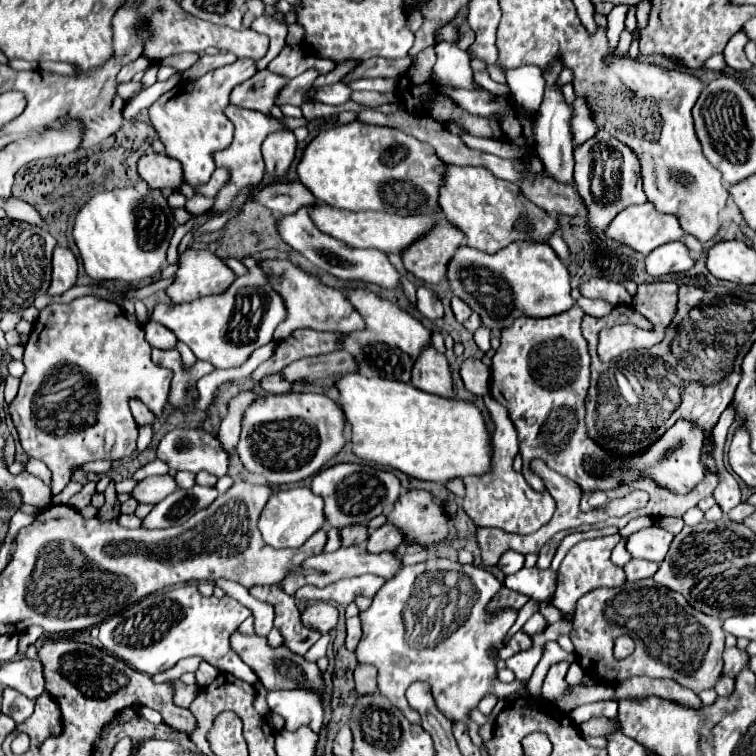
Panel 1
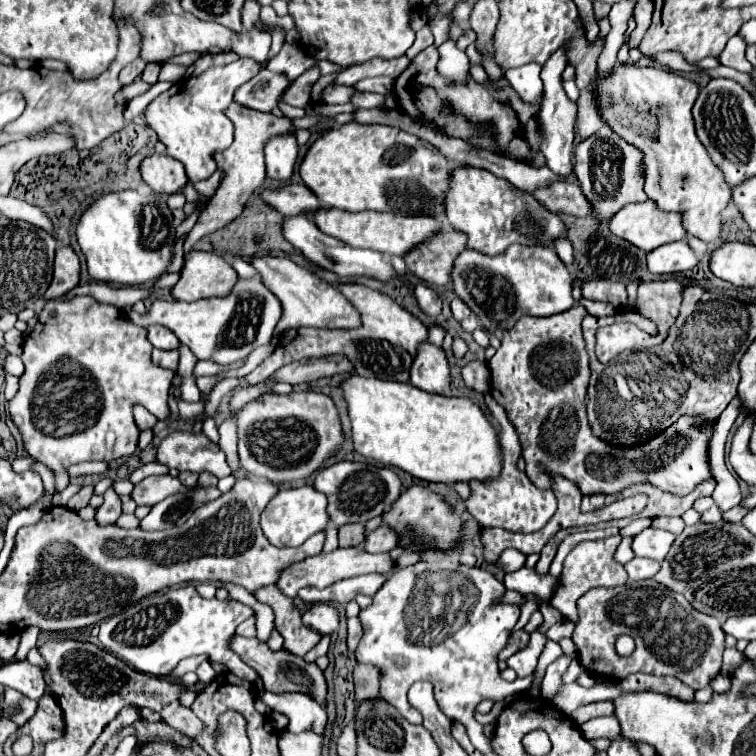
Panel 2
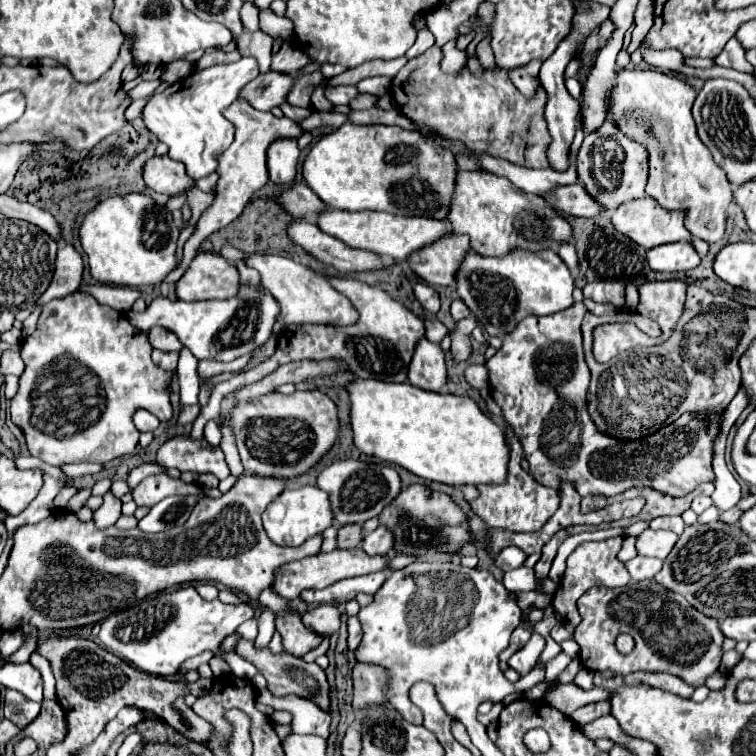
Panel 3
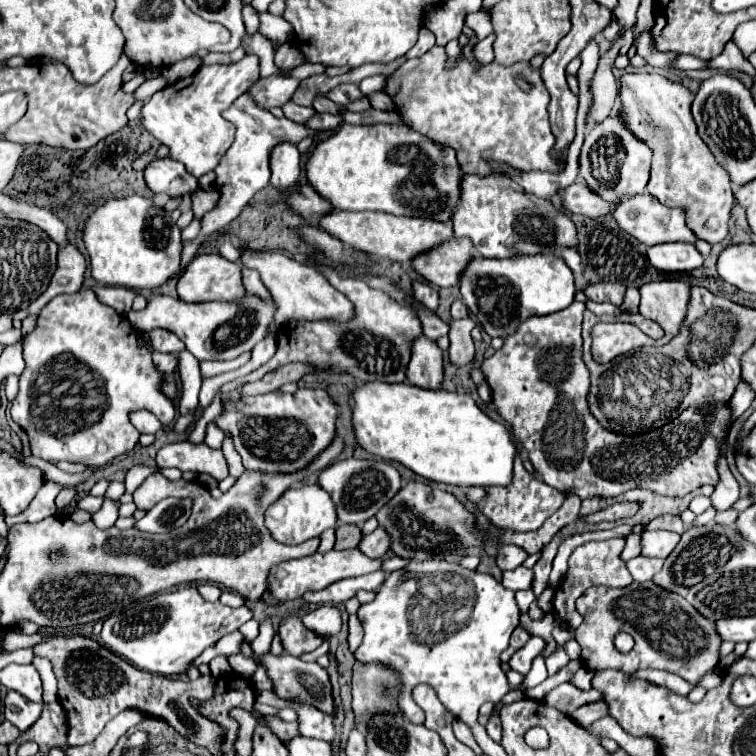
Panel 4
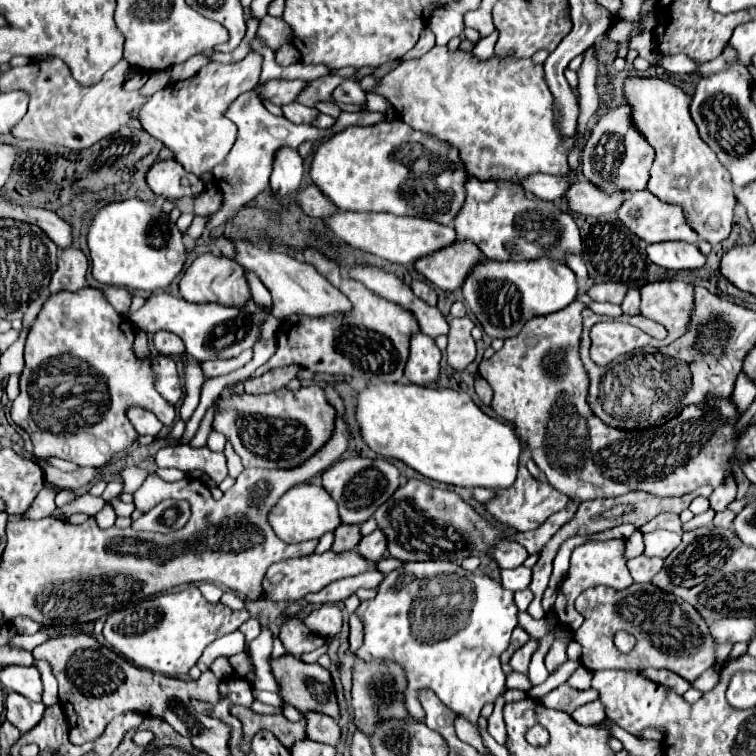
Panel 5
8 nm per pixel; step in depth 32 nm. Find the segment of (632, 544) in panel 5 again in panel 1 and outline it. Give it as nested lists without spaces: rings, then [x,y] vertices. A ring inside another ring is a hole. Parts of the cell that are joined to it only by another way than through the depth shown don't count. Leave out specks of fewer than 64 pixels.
[[[622,540],[614,550],[612,550],[612,562],[616,564],[616,566],[624,566],[628,560],[630,560],[630,554],[626,552],[626,546],[624,546],[626,542]]]

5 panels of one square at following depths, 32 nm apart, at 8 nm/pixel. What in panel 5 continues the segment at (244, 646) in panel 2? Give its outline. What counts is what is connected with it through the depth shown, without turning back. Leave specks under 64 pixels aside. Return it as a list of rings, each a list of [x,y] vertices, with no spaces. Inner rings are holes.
[[[284,654],[280,658],[270,658],[270,668],[272,668],[272,674],[280,688],[278,694],[282,696],[282,700],[286,704],[290,704],[298,710],[316,710],[316,712],[332,716],[334,720],[338,718],[338,702],[334,696],[330,672],[326,668],[322,668],[320,664],[306,664],[300,658],[294,658],[290,654]]]

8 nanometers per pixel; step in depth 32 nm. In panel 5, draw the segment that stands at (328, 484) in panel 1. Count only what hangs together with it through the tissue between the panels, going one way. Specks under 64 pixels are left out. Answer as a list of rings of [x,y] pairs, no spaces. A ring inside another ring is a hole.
[[[346,458],[322,472],[322,486],[336,500],[342,524],[360,526],[396,492],[396,486],[400,486],[400,472],[384,458]]]

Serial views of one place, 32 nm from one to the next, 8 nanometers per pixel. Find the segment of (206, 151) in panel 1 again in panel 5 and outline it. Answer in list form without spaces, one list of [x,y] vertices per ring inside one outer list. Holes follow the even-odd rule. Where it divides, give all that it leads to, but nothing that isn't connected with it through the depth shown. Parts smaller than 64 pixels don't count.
[[[250,52],[236,64],[210,62],[196,76],[168,84],[140,108],[140,122],[144,130],[168,146],[186,172],[196,176],[210,172],[224,160],[236,140],[236,124],[224,118],[224,112],[232,100],[258,84],[260,66],[262,56]]]

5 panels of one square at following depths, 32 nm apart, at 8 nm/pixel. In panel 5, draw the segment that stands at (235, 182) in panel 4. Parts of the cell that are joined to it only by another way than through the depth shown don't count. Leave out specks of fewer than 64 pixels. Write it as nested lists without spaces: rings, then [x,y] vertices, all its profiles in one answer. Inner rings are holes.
[[[254,90],[240,94],[232,102],[232,106],[226,110],[224,116],[228,116],[238,126],[238,138],[236,138],[232,150],[228,152],[228,156],[224,158],[224,162],[214,168],[214,176],[218,180],[218,188],[222,190],[222,208],[208,216],[204,234],[210,234],[212,230],[224,226],[228,220],[232,220],[238,214],[238,210],[242,206],[246,206],[256,194],[260,194],[268,186],[268,178],[270,178],[270,172],[272,172],[274,152],[278,148],[282,148],[282,146],[298,148],[304,140],[312,140],[314,142],[314,140],[318,140],[322,136],[332,136],[332,134],[336,134],[336,132],[340,132],[340,130],[344,130],[346,126],[352,126],[352,124],[366,126],[366,124],[376,124],[376,122],[386,122],[388,120],[384,116],[384,112],[354,112],[354,114],[342,112],[338,116],[338,122],[330,130],[320,130],[320,128],[314,128],[314,126],[308,126],[308,124],[296,126],[290,120],[286,120],[284,116],[270,114],[262,106],[262,102],[258,100]]]

